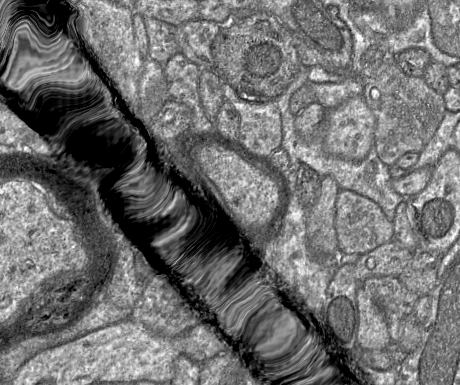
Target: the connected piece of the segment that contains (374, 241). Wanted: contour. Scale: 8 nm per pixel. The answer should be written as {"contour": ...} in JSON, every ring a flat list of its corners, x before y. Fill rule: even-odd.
{"contour":[[339,190,336,198,335,229,339,254,359,255,385,244,393,238,393,222,384,214,381,207,371,199,351,190]]}

